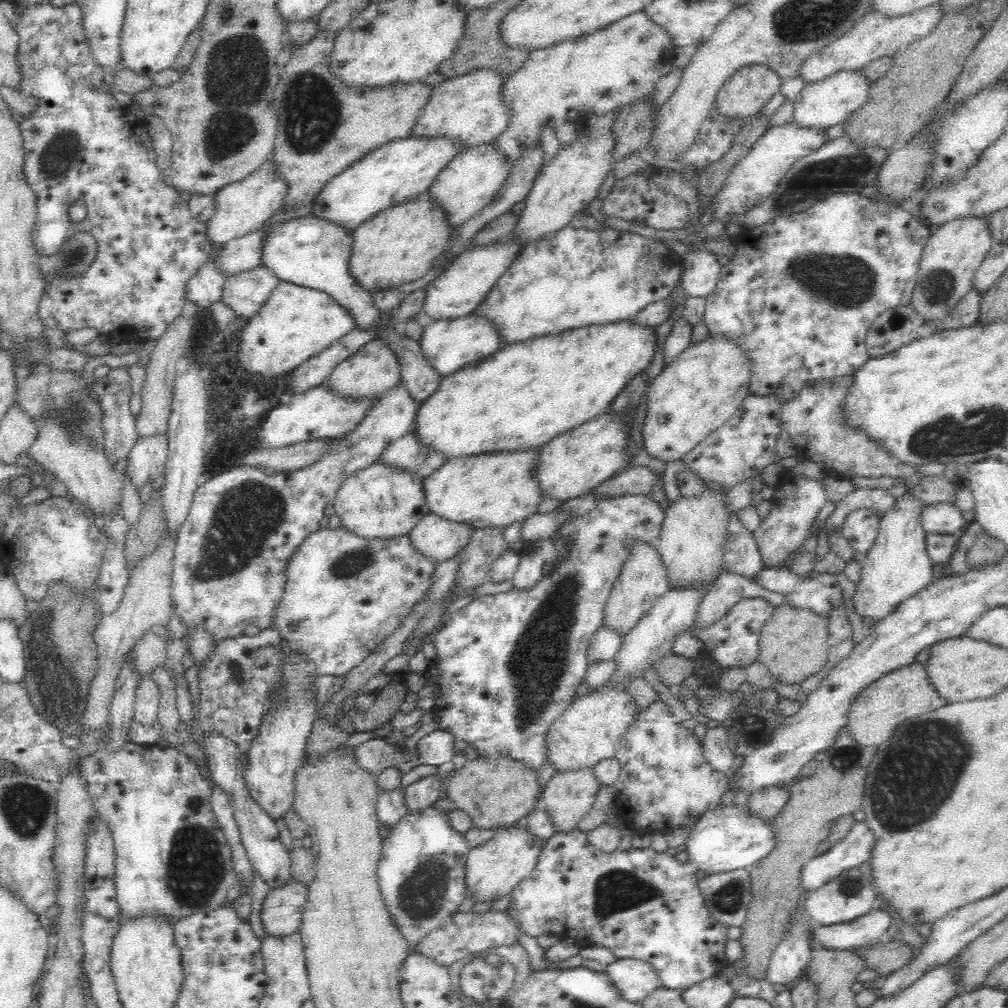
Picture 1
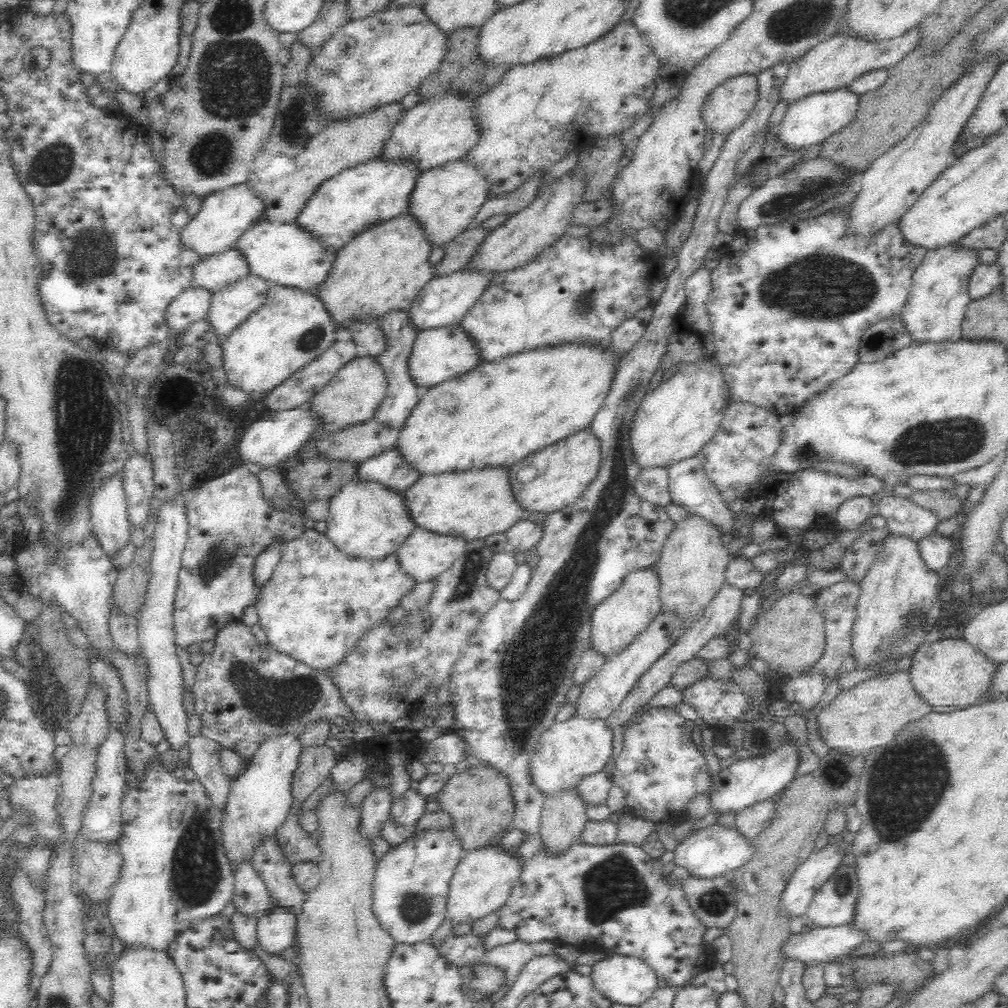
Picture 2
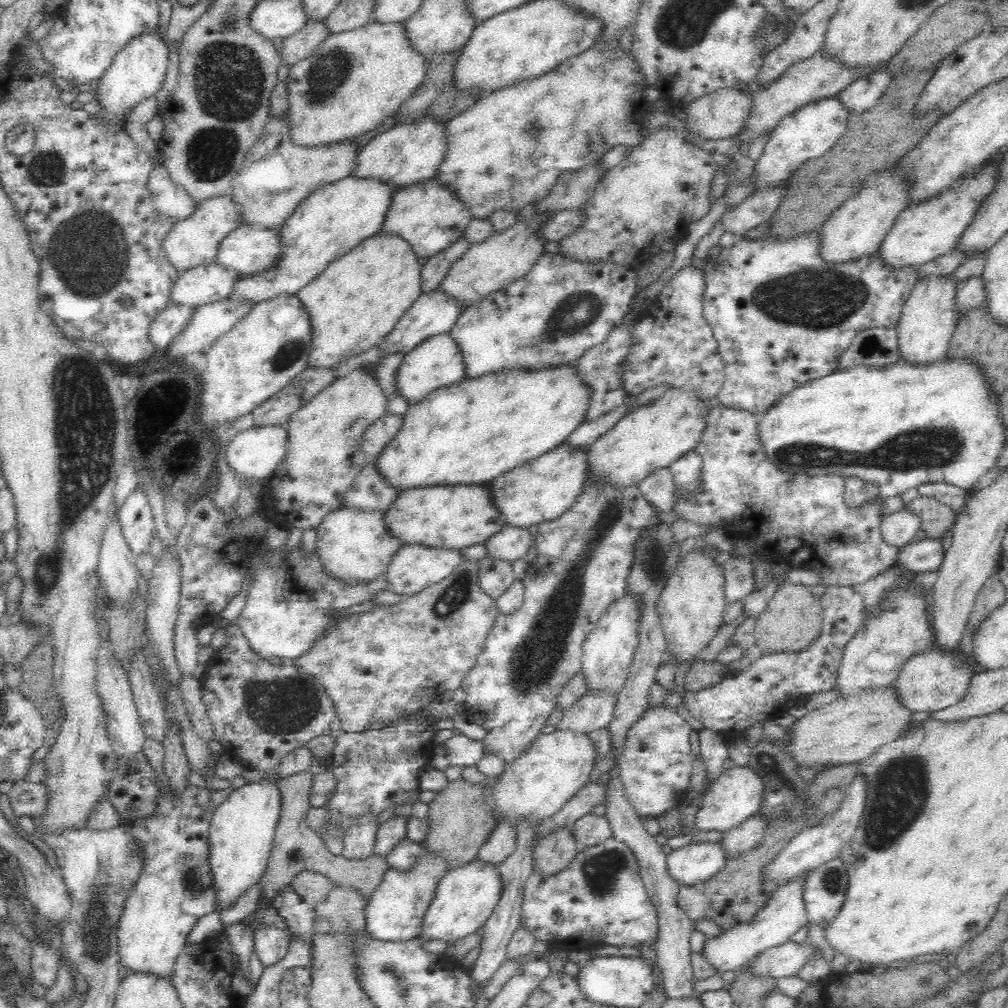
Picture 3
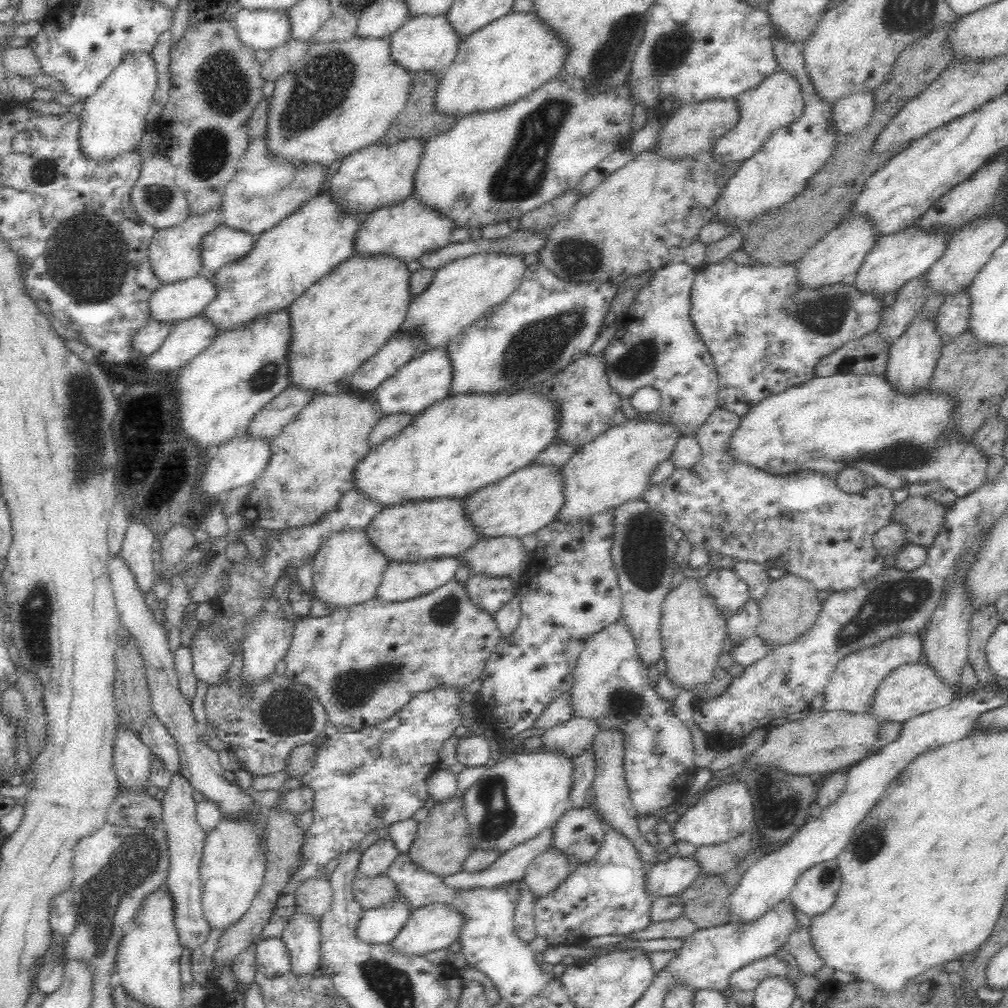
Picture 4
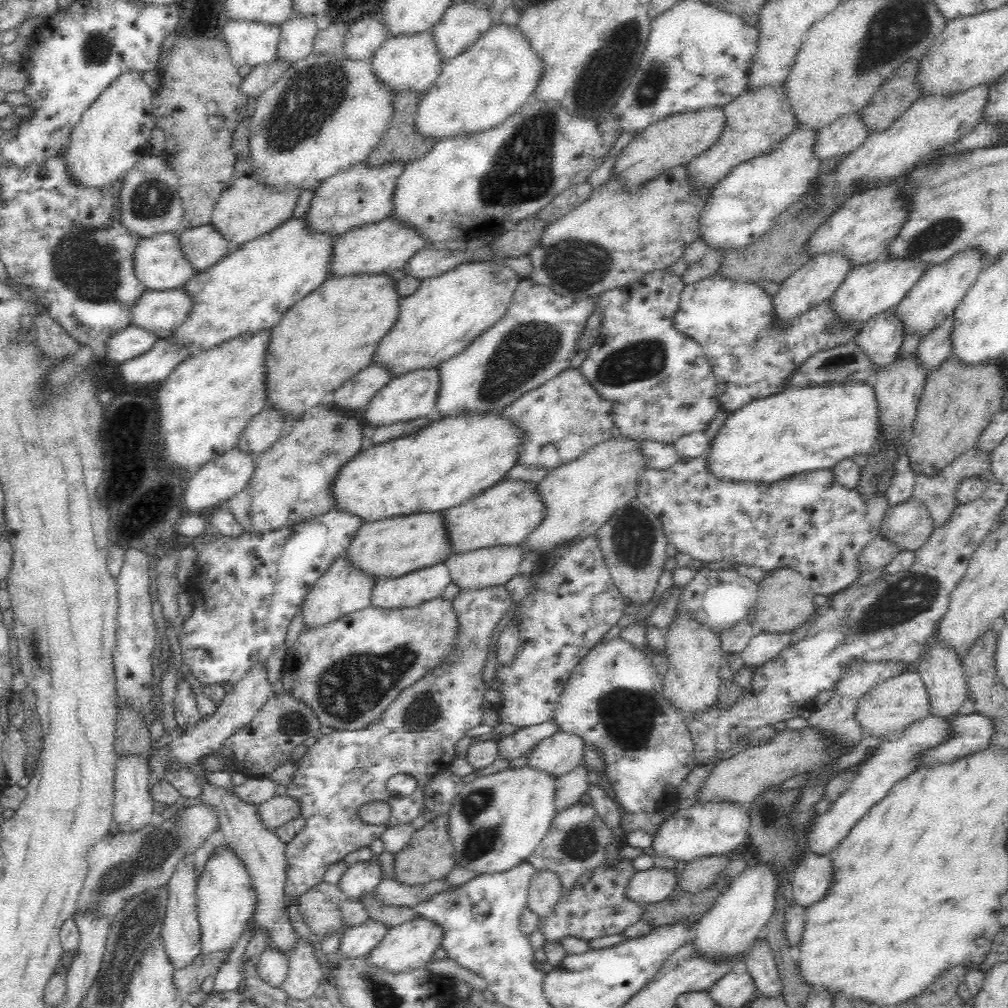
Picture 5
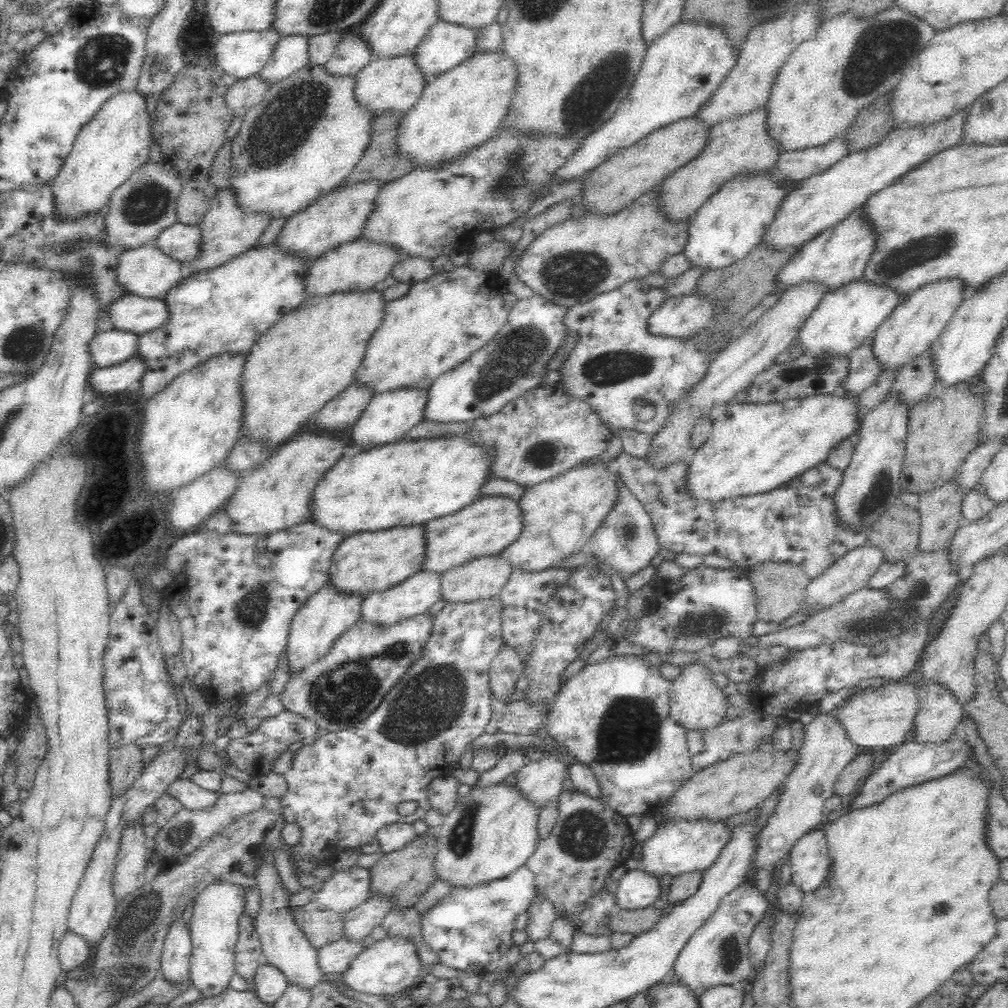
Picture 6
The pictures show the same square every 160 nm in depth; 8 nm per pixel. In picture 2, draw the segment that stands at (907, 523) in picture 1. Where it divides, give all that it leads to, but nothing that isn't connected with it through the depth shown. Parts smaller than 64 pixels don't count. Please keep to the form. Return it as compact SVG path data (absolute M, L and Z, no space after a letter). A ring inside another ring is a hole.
M902 533L884 535L881 547L877 549L872 564L859 584L859 595L855 606L855 620L852 630L852 655L857 668L876 667L886 660L898 660L902 656L912 656L925 642L923 622L919 630L907 634L903 630L904 616L914 609L922 613L932 608L936 595L941 588L944 573L928 568L920 556L916 539Z

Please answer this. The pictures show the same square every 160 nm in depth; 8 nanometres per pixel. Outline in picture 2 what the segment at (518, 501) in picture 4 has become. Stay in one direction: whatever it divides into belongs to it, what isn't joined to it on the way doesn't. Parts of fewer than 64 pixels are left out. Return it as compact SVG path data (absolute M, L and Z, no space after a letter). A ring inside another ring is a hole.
M588 426L517 460L510 465L508 472L516 499L524 506L524 510L545 514L573 504L600 474L600 448L600 437Z

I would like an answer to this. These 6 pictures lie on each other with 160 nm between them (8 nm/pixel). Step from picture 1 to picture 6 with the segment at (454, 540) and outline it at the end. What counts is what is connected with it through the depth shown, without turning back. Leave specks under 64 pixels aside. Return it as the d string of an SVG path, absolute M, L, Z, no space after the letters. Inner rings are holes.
M420 569L416 574L386 590L369 592L364 598L360 619L371 620L380 624L394 624L400 619L419 615L441 599L440 588L442 588L441 572Z

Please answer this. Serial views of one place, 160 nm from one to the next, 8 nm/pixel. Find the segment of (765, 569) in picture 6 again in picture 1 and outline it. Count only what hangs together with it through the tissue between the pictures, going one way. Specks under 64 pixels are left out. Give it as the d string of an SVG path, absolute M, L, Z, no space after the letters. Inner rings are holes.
M785 603L777 606L760 632L758 661L781 683L801 684L808 676L820 672L828 662L829 647L832 645L827 621L815 612L792 608Z

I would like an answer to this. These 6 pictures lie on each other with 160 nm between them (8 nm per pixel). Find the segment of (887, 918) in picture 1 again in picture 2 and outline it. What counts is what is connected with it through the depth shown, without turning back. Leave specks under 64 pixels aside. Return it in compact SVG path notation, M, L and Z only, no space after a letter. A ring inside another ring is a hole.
M856 923L816 927L809 932L790 936L784 944L784 958L796 957L802 961L826 964L856 950L868 941L870 935Z

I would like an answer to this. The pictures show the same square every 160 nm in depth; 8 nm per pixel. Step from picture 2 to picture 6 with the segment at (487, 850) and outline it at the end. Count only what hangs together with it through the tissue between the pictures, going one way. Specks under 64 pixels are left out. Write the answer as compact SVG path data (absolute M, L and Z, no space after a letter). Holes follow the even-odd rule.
M387 935L382 940L371 940L367 947L352 960L343 972L344 983L356 992L379 996L380 993L391 993L411 988L421 974L422 962L416 940L403 936Z

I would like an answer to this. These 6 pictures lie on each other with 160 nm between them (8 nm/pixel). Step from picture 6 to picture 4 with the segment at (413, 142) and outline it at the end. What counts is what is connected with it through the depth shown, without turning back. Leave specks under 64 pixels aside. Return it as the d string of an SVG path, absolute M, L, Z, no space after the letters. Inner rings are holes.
M510 11L463 37L456 58L439 80L436 107L460 118L474 111L504 106L556 77L570 52L568 39L554 31L536 11Z

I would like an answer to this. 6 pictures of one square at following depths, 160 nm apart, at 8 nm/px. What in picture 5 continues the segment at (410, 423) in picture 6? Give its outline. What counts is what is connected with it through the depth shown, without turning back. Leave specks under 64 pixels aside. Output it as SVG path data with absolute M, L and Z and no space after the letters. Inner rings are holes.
M433 365L426 368L415 368L393 376L388 384L380 388L370 399L363 411L365 422L370 426L380 426L434 416L438 392L440 392L440 367L440 365Z

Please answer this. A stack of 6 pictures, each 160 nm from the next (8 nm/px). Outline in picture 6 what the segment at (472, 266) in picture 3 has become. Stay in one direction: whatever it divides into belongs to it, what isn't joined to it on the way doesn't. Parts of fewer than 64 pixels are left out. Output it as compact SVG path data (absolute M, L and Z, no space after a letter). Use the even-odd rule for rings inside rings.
M470 265L453 266L448 272L440 270L431 278L412 284L403 298L387 301L384 306L384 320L368 343L363 364L356 370L355 380L368 383L378 393L410 385L430 386L441 372L454 368L472 356L504 326L512 305L517 301L507 285L496 271Z

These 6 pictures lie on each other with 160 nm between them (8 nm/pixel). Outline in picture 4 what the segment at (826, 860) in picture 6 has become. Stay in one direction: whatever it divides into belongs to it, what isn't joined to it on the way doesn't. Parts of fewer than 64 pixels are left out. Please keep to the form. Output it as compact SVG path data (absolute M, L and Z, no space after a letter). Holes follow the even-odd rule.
M827 860L808 868L798 879L789 897L800 912L820 916L832 908L839 895L842 877L837 860Z

